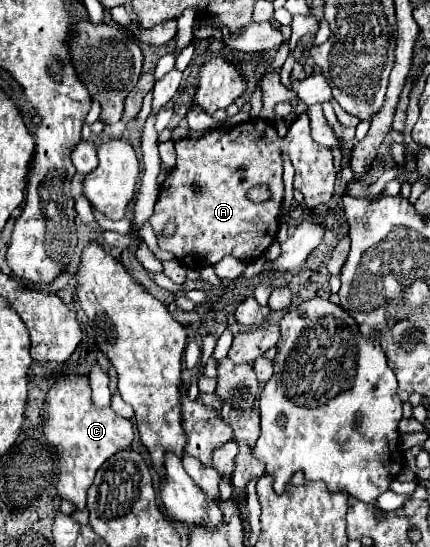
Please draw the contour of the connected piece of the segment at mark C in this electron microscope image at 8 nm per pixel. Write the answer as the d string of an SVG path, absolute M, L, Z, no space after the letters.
M88 378L60 380L46 398L48 420L44 426L46 438L56 446L60 454L60 480L56 490L62 500L68 500L76 510L86 508L86 490L94 482L96 470L118 450L132 444L132 422L114 414L112 408L96 410L90 402Z

